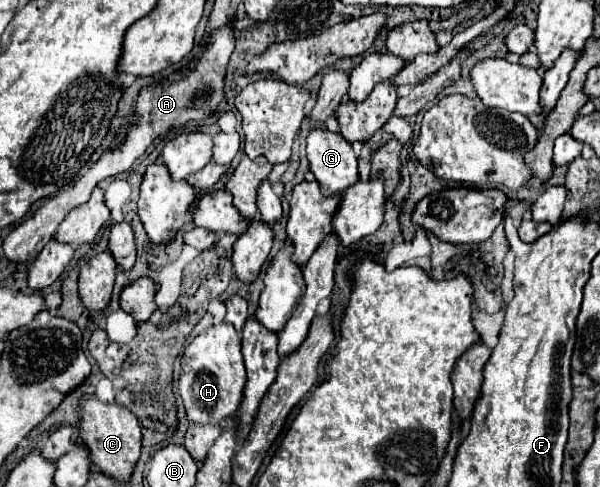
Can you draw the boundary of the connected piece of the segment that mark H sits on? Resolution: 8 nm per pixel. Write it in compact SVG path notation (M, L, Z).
M234 295L226 301L226 323L220 323L220 325L212 325L208 331L200 333L184 351L184 357L182 357L182 371L180 371L180 383L178 383L178 391L180 391L180 397L182 397L182 403L184 403L184 409L186 409L186 415L188 415L188 421L192 425L220 425L224 419L232 417L240 403L242 403L242 391L244 391L244 383L246 383L246 369L244 369L244 359L242 359L242 353L240 353L240 337L238 333L242 333L246 321L250 319L250 309L248 309L248 303L246 299Z

